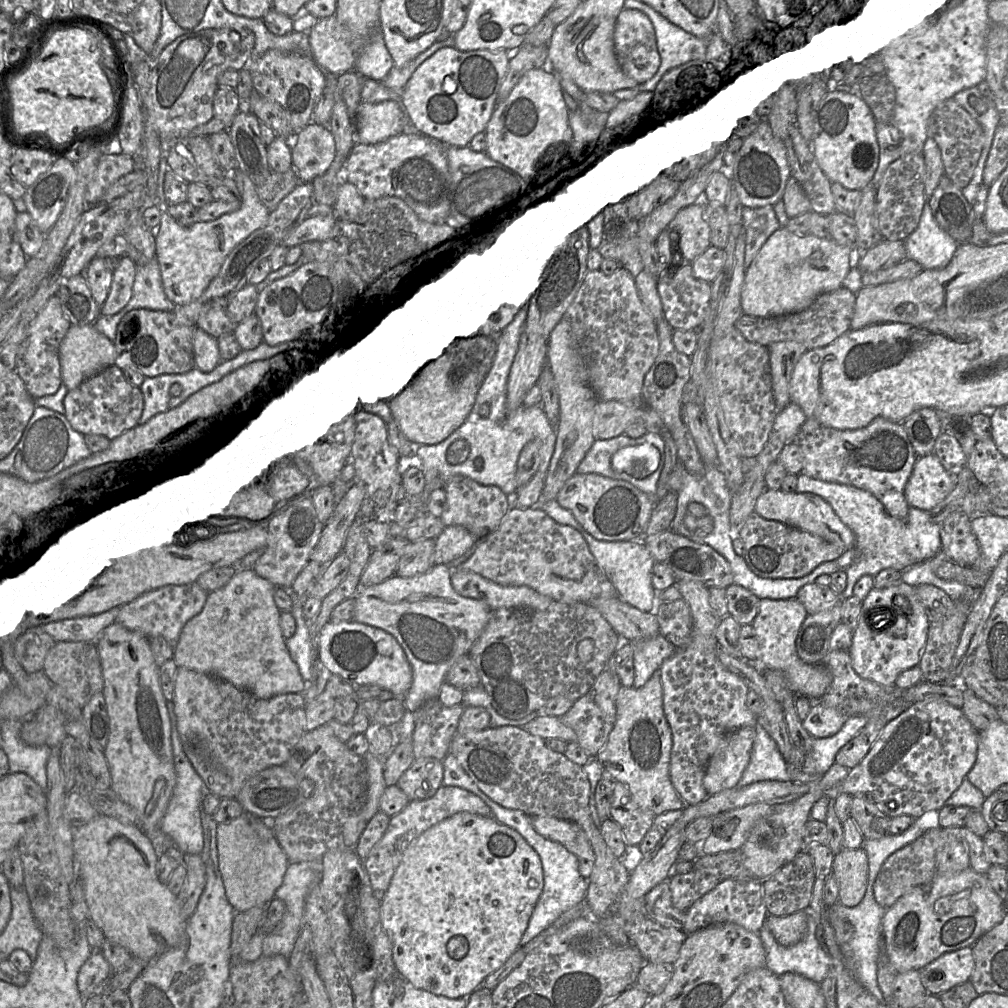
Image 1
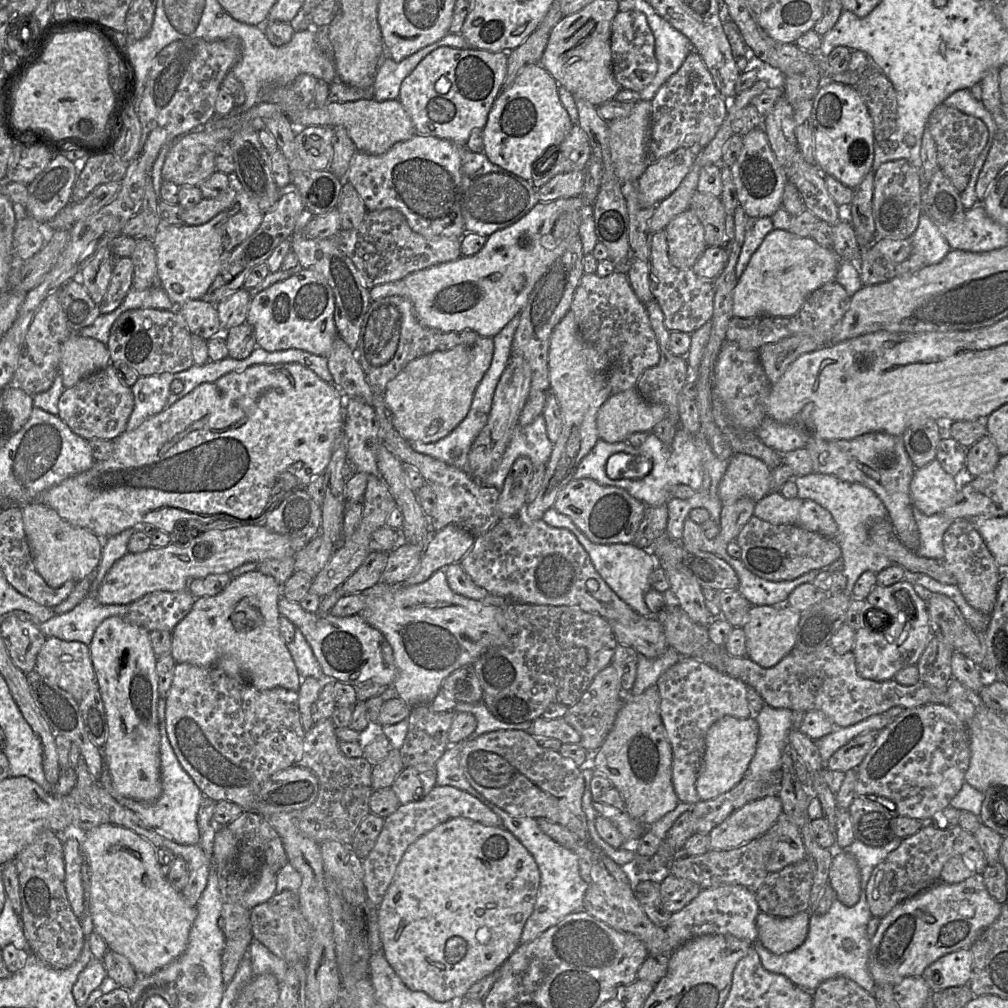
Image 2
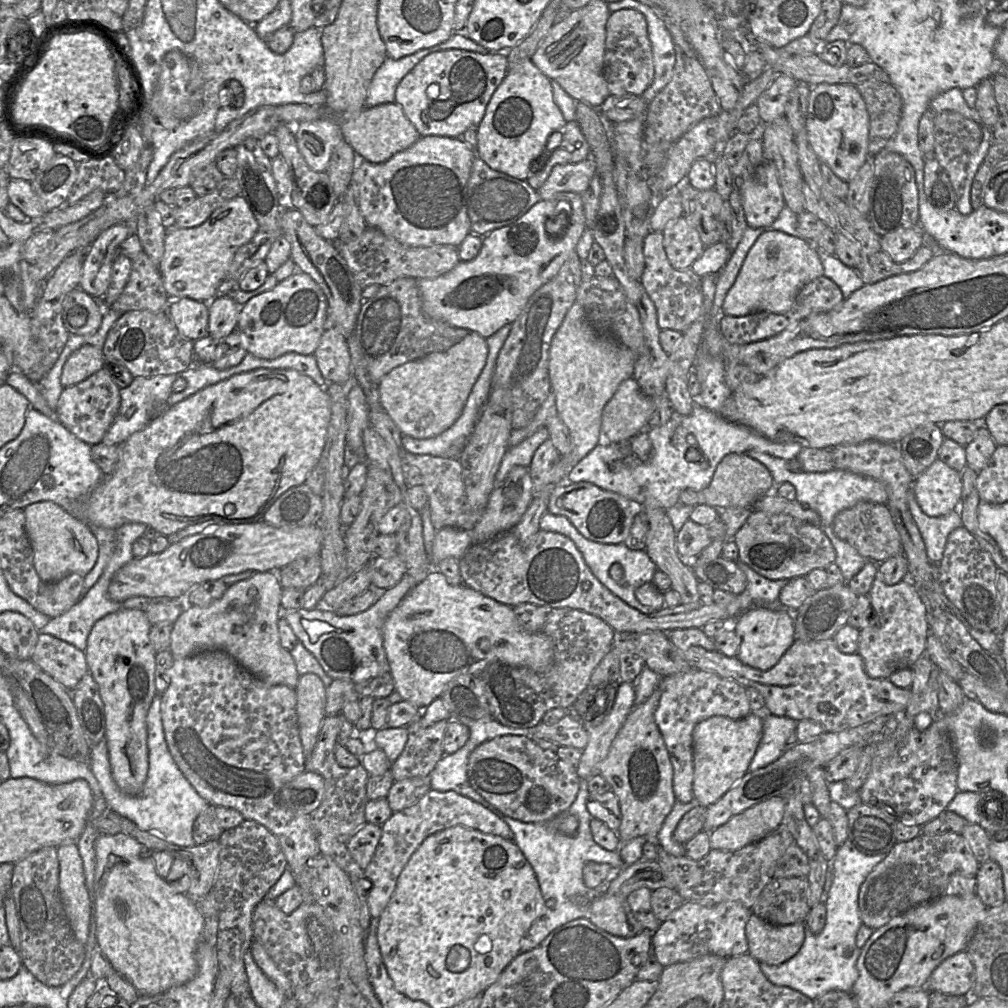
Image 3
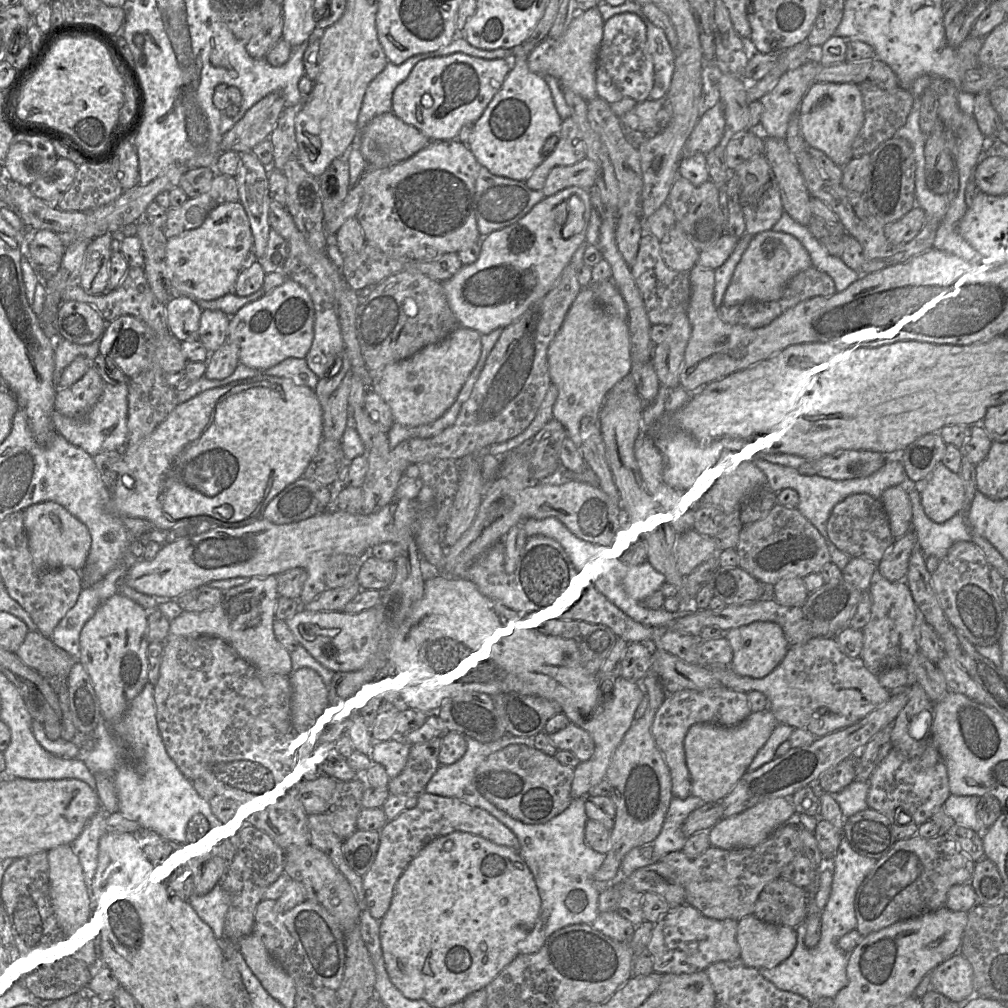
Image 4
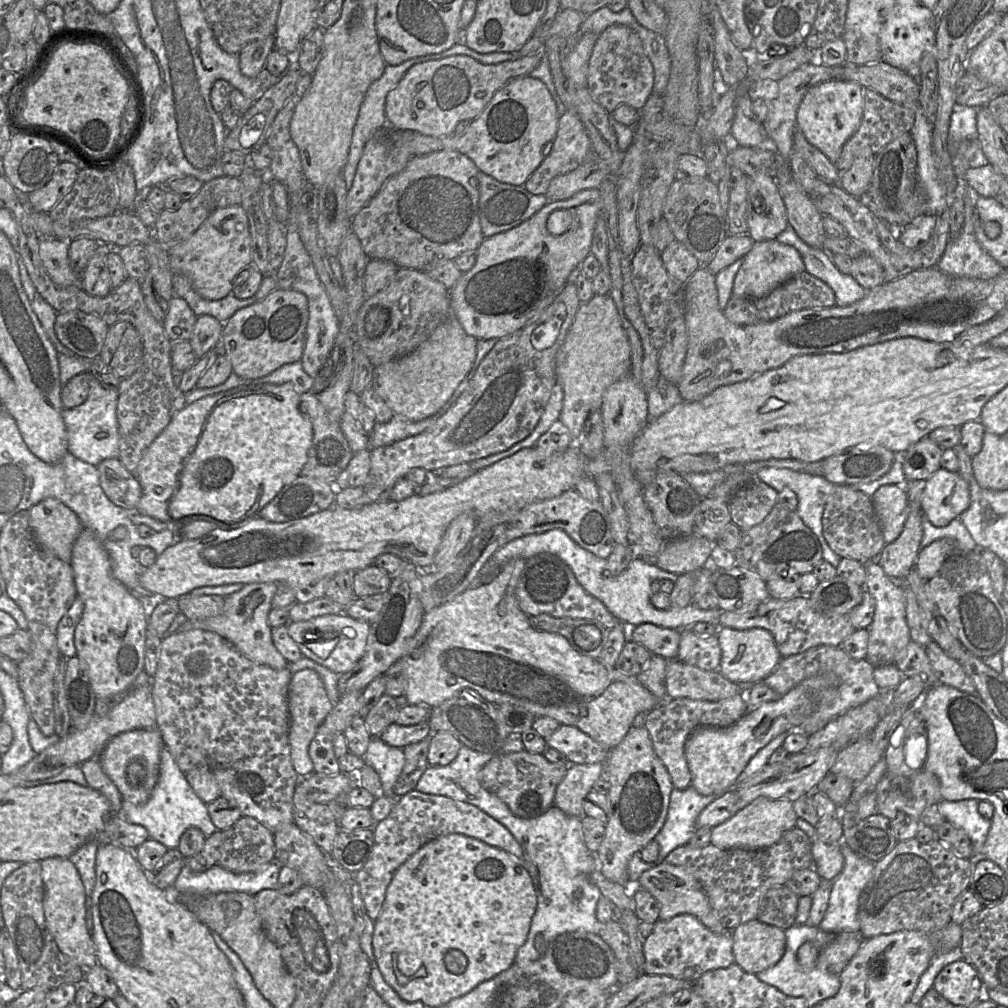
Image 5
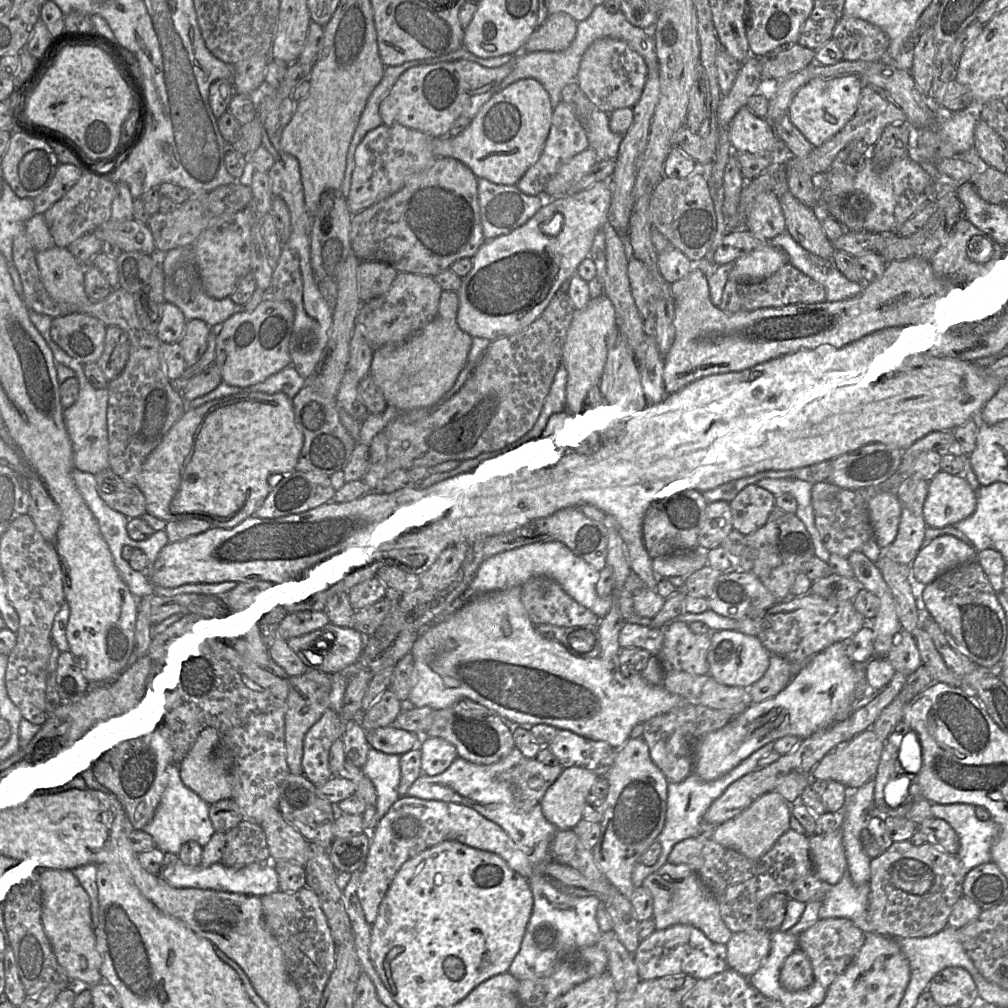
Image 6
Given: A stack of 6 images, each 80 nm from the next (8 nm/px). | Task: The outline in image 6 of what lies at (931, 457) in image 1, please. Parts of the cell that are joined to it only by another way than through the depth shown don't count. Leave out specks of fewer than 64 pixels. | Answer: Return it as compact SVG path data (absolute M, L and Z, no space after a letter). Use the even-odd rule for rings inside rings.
M939 471L929 482L923 504L927 526L953 526L970 516L976 508L976 496L963 475Z

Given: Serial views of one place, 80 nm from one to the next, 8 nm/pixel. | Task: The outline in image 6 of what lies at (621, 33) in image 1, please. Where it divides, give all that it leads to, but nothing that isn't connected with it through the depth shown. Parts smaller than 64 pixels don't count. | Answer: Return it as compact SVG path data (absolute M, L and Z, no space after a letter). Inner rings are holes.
M605 37L594 41L584 53L577 82L589 100L608 114L631 107L639 101L647 79L648 68L643 57L619 39Z

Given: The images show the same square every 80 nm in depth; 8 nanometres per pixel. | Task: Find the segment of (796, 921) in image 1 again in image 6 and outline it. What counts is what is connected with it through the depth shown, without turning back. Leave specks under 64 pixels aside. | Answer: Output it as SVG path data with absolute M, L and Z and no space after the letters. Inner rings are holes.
M743 931L733 933L727 946L727 963L731 968L750 977L762 965L770 950L771 936L768 931Z

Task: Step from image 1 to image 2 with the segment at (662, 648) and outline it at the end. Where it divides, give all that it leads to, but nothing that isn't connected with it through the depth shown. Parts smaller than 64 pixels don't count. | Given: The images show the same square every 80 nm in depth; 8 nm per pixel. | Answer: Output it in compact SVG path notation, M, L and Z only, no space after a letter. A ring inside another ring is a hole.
M670 646L663 655L657 658L650 659L639 654L635 682L628 694L637 696L656 685L659 677L681 658L681 655Z

